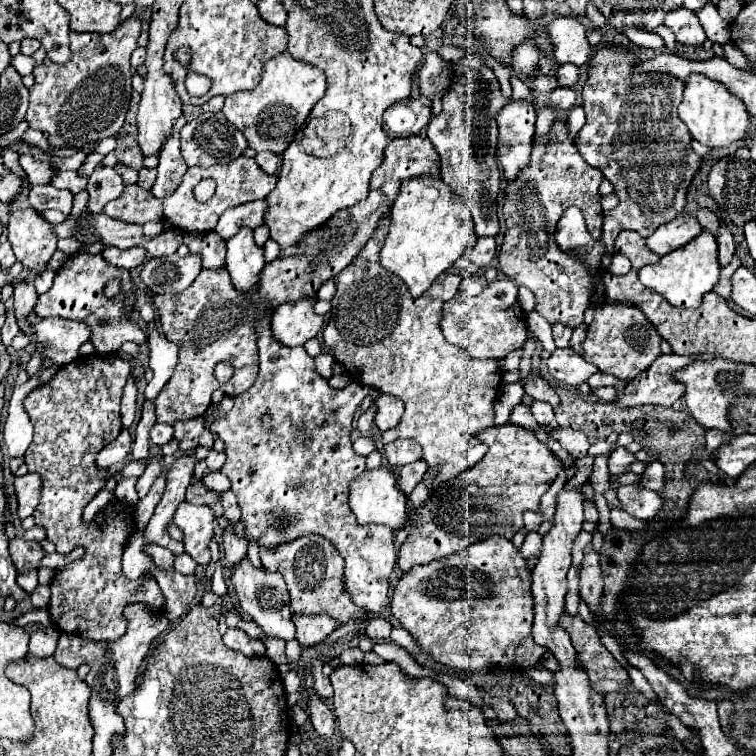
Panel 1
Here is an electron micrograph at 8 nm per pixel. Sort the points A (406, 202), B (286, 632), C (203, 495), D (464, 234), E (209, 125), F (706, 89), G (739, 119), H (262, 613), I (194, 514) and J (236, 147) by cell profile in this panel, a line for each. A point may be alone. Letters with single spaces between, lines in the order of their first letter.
A D
B H
C
E J
F G
I

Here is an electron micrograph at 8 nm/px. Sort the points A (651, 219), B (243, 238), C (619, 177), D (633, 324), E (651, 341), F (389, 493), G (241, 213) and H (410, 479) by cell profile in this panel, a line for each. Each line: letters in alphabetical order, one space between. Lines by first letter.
A C
B
D E
F
G
H

